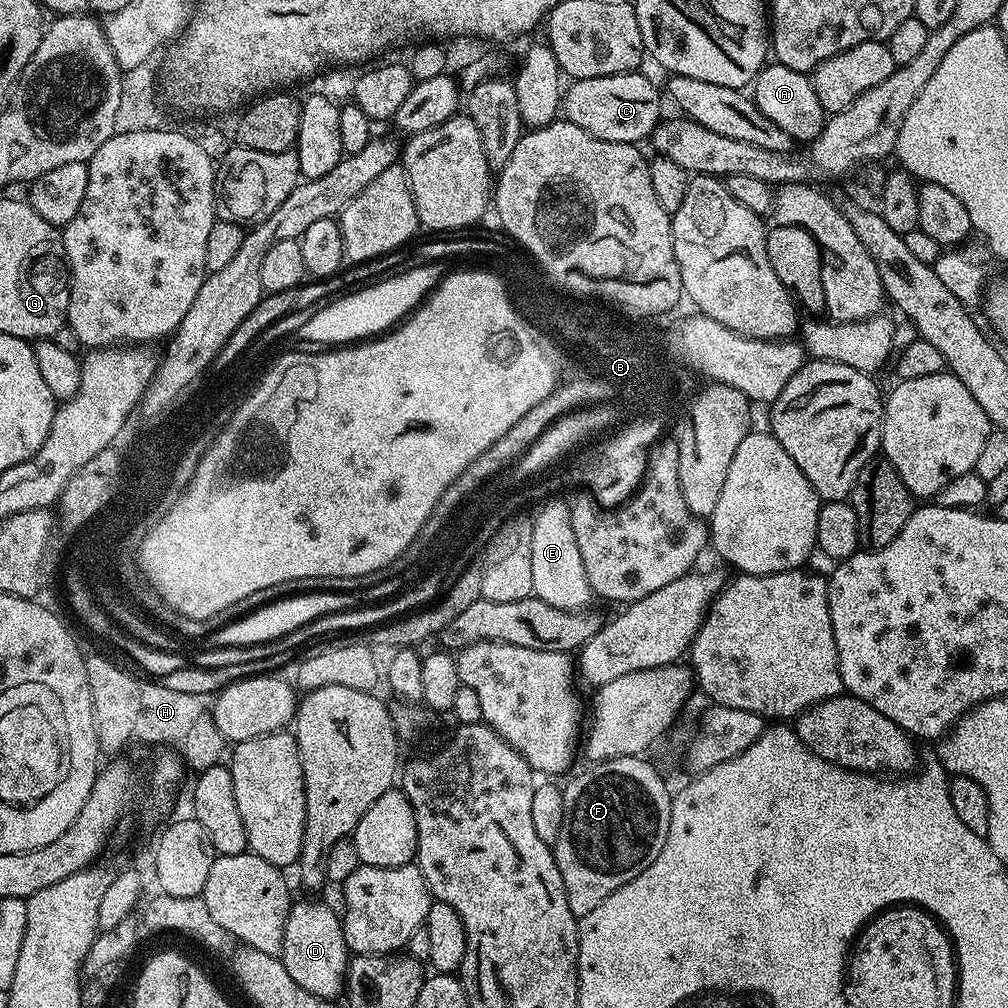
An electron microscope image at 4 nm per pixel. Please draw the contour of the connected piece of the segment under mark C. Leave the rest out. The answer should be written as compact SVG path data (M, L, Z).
M637 70L635 72L623 72L622 74L610 74L602 78L582 78L581 80L572 80L571 83L563 89L562 92L562 116L563 119L569 120L574 126L582 126L582 130L586 130L586 134L594 134L594 138L602 138L606 142L618 142L619 144L635 144L639 145L640 140L647 141L651 137L652 131L662 119L660 113L660 96L662 100L662 92L656 89L656 84L648 76L643 76L643 71Z

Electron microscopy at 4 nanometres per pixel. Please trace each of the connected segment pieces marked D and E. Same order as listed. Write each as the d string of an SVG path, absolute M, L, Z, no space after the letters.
M297 899L288 912L284 927L280 960L290 978L323 1000L336 1000L345 991L350 953L344 937L344 925L338 912L320 900Z
M548 498L532 516L534 535L530 538L530 578L535 596L558 610L578 612L594 600L582 554L578 554L578 538L574 538L574 522L570 522L571 503L563 498Z

